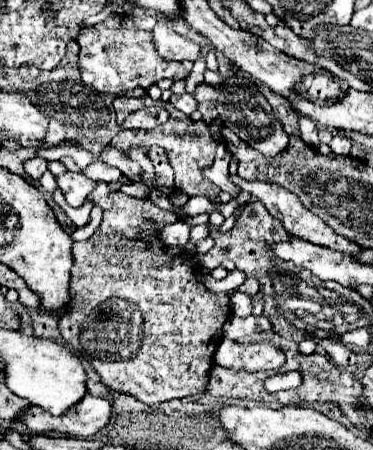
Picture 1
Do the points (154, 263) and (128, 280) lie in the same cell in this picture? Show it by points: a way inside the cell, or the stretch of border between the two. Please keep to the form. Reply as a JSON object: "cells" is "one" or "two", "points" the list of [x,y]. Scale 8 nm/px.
{"cells":"one","points":[[143,271]]}

